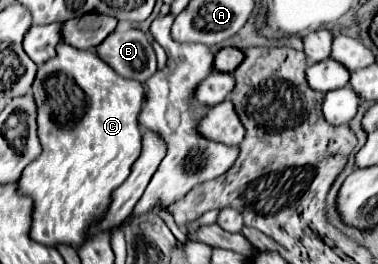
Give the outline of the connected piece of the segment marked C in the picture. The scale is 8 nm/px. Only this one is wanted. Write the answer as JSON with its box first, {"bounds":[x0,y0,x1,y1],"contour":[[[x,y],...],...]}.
{"bounds":[19,44,145,248],"contour":[[[61,44],[57,56],[39,66],[37,80],[33,82],[33,96],[37,100],[37,124],[43,152],[23,170],[19,180],[19,192],[31,196],[35,202],[31,238],[45,246],[65,242],[79,248],[85,242],[87,226],[105,212],[113,188],[127,180],[133,162],[141,154],[137,116],[145,102],[145,88],[137,80],[119,76],[95,50],[77,50],[69,44]]]}

